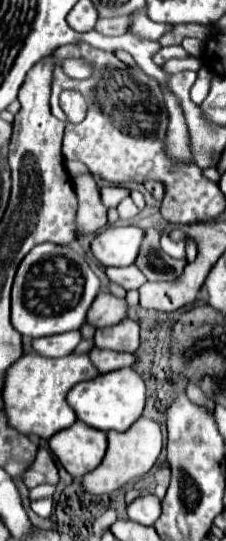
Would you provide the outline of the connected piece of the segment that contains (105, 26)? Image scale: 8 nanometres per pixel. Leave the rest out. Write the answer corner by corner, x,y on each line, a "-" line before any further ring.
115,17
115,19
99,19
95,25
95,31
101,35
123,35
127,33
129,17

